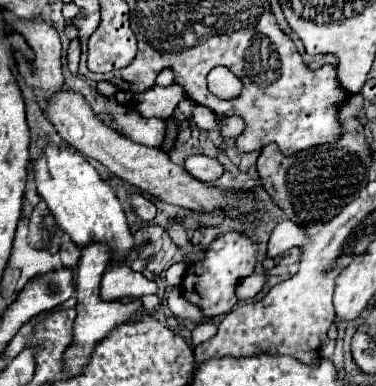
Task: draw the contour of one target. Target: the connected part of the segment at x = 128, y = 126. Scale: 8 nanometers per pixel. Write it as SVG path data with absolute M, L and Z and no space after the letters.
M115 98L109 100L109 112L119 128L137 144L159 148L165 138L165 122L159 118L143 118L133 106L121 106Z

